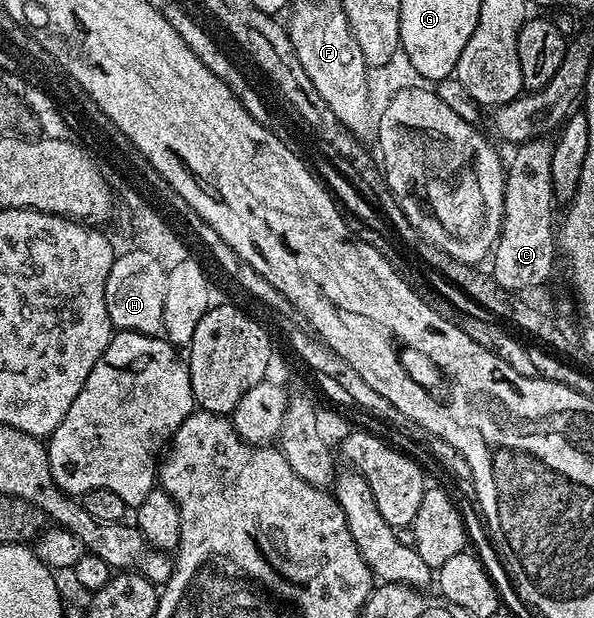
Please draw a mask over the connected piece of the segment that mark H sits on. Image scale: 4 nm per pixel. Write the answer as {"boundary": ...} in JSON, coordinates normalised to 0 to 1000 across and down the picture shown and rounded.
{"boundary":[[[229,401],[195,413],[175,460],[175,487],[192,532],[266,542],[273,536],[279,437],[251,409]]]}

